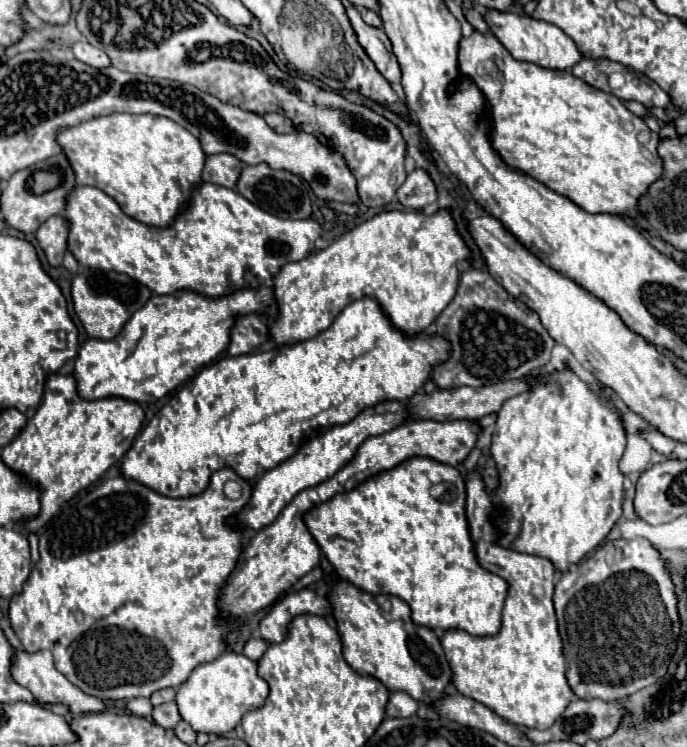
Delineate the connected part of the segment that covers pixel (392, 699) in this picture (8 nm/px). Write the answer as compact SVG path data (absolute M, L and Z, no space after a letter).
M393 691L389 695L385 715L387 717L411 717L417 713L417 701L403 691Z

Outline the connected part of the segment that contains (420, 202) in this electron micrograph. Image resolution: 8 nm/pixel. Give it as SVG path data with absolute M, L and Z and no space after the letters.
M413 169L399 187L397 197L405 209L419 211L425 205L437 201L437 187L425 169Z

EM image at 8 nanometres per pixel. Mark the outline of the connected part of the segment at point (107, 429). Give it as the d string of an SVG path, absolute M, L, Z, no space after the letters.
M51 373L45 383L43 403L35 417L27 421L27 427L3 447L1 453L7 467L25 475L41 489L41 513L39 517L25 521L25 531L37 531L43 527L67 499L99 481L109 467L119 463L125 455L123 435L131 435L133 443L143 419L145 411L139 403L119 397L97 401L81 399L73 375Z

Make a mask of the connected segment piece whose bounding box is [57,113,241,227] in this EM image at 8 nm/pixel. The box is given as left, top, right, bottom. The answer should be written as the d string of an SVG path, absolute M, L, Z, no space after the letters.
M111 113L99 119L89 119L75 127L61 129L57 133L57 143L63 149L63 155L75 171L75 181L79 185L95 185L103 193L111 195L123 207L125 215L139 219L141 223L151 223L153 227L167 227L171 219L183 209L191 197L193 185L209 181L233 189L241 173L241 163L233 155L209 155L205 157L201 143L187 129L175 121L159 115L133 115L133 113Z

